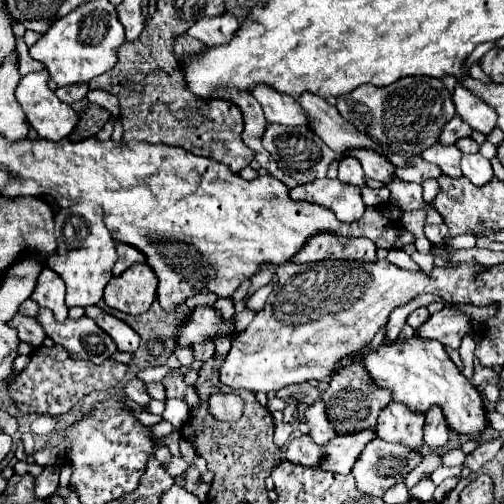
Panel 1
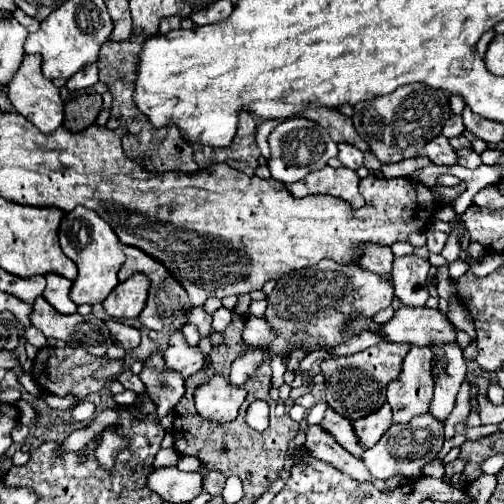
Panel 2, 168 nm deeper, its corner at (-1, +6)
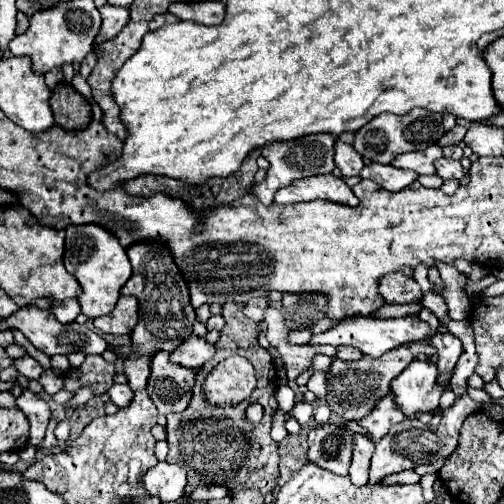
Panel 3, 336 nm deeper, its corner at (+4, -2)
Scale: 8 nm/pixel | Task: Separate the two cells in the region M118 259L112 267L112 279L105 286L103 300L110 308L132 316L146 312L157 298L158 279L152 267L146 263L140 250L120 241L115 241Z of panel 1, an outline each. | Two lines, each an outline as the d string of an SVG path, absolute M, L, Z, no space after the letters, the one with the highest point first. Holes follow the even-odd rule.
M115 241L118 259L112 267L113 275L119 276L127 270L128 267L135 265L135 263L142 263L146 261L144 254L140 253L140 250L129 246L128 244L120 241Z
M145 262L124 270L105 286L103 300L110 308L132 316L146 312L157 298L158 279L152 267Z

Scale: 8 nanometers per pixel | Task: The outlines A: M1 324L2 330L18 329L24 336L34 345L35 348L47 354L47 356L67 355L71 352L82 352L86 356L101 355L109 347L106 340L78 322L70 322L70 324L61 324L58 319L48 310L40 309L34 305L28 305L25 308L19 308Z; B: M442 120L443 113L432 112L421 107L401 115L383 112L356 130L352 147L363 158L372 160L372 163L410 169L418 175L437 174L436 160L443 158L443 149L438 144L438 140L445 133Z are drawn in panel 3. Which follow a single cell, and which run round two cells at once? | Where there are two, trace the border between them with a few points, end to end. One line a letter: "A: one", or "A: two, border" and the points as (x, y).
A: one
B: two, border (437, 143), (431, 143), (420, 150), (404, 152), (392, 164)

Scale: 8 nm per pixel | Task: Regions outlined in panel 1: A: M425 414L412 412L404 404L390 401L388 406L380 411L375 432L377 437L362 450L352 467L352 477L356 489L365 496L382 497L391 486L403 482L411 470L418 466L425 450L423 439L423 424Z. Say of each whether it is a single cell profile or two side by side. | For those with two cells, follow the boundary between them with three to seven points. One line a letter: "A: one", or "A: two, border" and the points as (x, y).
A: two, border (377, 437), (379, 436), (388, 442), (402, 443), (422, 452)

